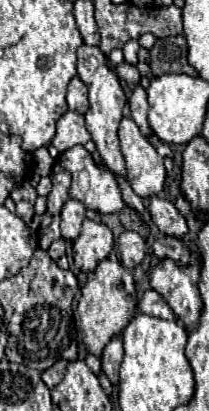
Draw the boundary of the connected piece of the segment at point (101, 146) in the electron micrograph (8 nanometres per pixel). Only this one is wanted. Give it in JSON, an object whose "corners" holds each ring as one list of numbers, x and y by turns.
{"corners":[[80,46,78,48,78,76,82,82,88,86,88,98,90,98,90,108,86,112,86,128,96,144,98,154,102,156,104,164,114,176,126,176,126,164,118,146,118,124,122,120,122,108,126,106,126,94,120,88,116,72,108,70,106,66,106,56,100,52,100,48,94,46]]}

